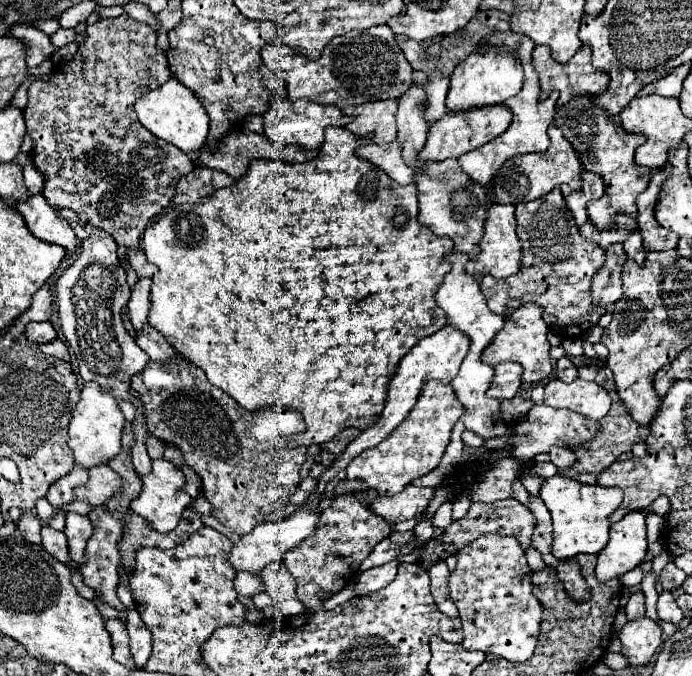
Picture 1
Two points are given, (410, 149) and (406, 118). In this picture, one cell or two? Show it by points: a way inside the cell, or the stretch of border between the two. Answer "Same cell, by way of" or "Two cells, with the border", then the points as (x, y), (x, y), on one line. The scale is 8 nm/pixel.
Same cell, by way of (413, 132)

